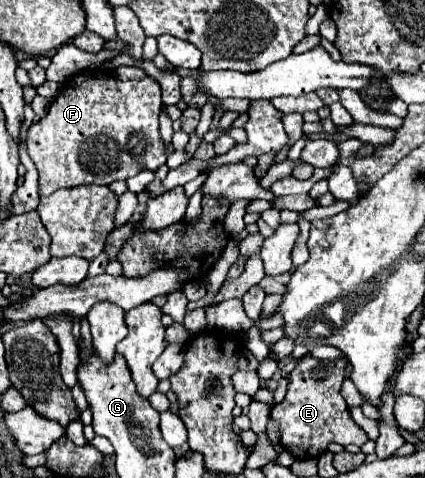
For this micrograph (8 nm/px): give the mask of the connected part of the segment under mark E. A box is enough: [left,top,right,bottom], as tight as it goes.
[270,354,368,458]

